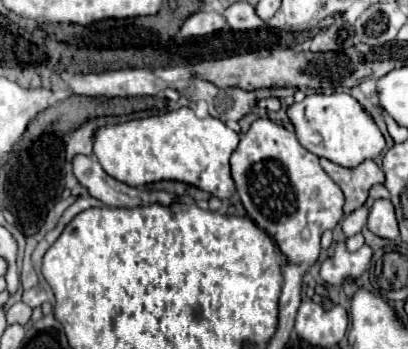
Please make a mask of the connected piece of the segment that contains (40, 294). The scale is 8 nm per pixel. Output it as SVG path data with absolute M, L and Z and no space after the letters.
M39 286L23 292L23 302L29 304L31 308L37 308L37 306L41 306L41 304L47 302L47 300L49 300L49 298L47 298L47 292L45 292L43 288L39 288Z

